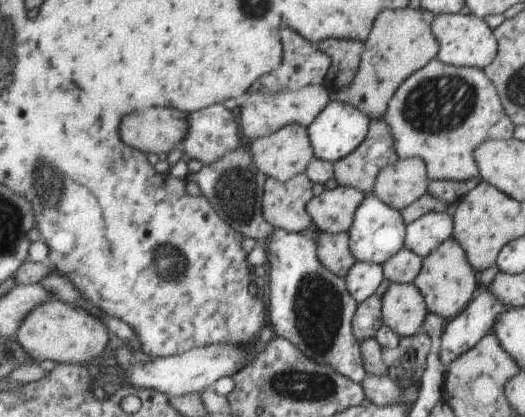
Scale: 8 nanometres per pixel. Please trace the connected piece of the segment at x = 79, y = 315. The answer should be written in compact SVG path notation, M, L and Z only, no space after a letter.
M52 297L37 305L24 318L16 336L36 363L50 359L58 364L83 364L108 352L111 333L92 311L77 308Z

